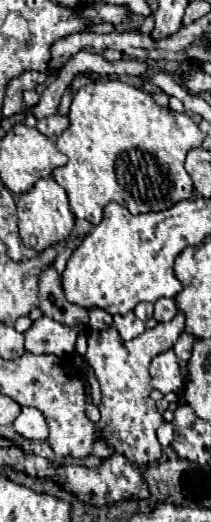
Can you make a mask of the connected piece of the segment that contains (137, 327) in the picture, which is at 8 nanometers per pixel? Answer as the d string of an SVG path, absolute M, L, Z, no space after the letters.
M132 311L126 315L114 315L114 327L118 329L122 339L134 339L144 333L144 321L140 321Z

